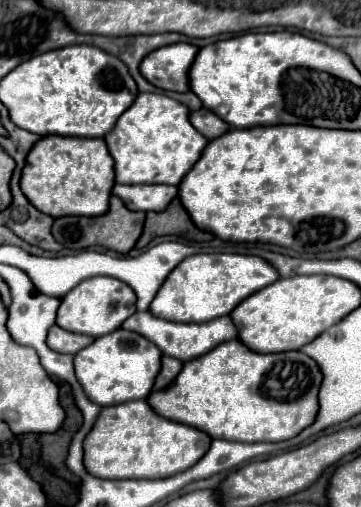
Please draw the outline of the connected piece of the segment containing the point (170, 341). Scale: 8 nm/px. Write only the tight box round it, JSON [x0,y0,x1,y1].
[124,312,238,362]

